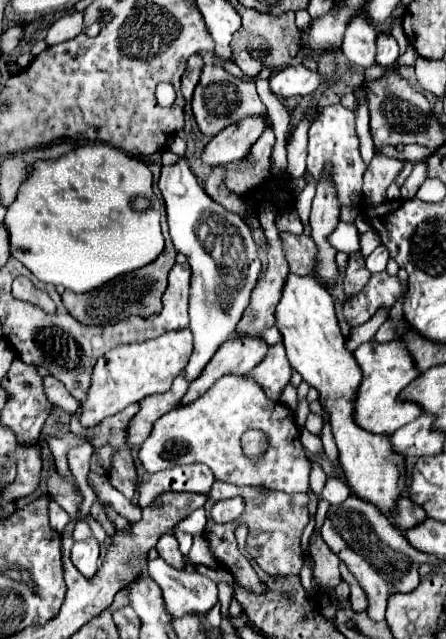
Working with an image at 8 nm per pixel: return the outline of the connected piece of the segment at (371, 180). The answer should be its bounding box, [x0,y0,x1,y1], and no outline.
[364,154,402,204]

